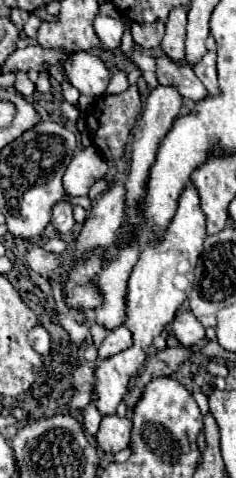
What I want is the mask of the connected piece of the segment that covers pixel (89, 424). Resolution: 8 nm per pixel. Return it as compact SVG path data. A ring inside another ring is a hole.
M89 404L89 406L83 410L83 428L85 428L85 432L91 434L91 436L95 436L101 418L103 418L103 416L99 414L99 410Z

